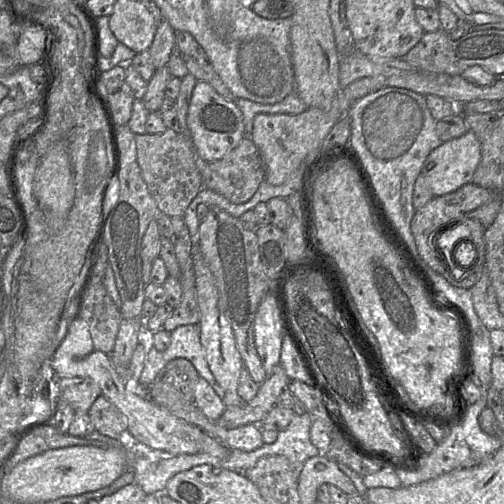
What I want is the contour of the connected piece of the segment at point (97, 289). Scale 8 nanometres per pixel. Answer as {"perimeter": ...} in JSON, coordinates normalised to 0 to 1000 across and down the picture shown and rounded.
{"perimeter":[[[179,560],[155,627],[177,649],[187,688],[210,702],[224,696],[242,627],[202,560]]]}

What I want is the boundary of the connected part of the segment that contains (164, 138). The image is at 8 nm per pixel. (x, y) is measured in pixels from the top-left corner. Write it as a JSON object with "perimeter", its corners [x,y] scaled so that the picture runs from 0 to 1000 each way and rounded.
{"perimeter":[[[329,256],[313,266],[268,266],[272,321],[294,379],[323,423],[335,431],[361,431],[403,371],[389,331],[387,300],[377,274],[361,262]]]}

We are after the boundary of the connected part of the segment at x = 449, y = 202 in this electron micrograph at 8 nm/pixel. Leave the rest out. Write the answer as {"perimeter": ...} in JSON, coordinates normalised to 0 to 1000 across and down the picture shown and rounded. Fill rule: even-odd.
{"perimeter":[[[935,361],[919,367],[895,383],[875,389],[861,389],[839,411],[823,419],[815,438],[815,458],[835,514],[849,530],[865,542],[877,546],[899,567],[935,573],[956,546],[956,538],[962,528],[964,478],[960,462],[964,452],[938,431],[938,421],[950,411],[970,403],[984,389],[992,387],[984,387],[974,377]],[[907,440],[929,448],[933,456],[931,474],[940,486],[944,504],[938,524],[931,528],[931,536],[919,540],[911,554],[897,550],[889,526],[881,522],[881,514],[875,510],[877,506],[873,504],[873,496],[867,496],[865,490],[865,470],[869,462],[879,452]]]}

